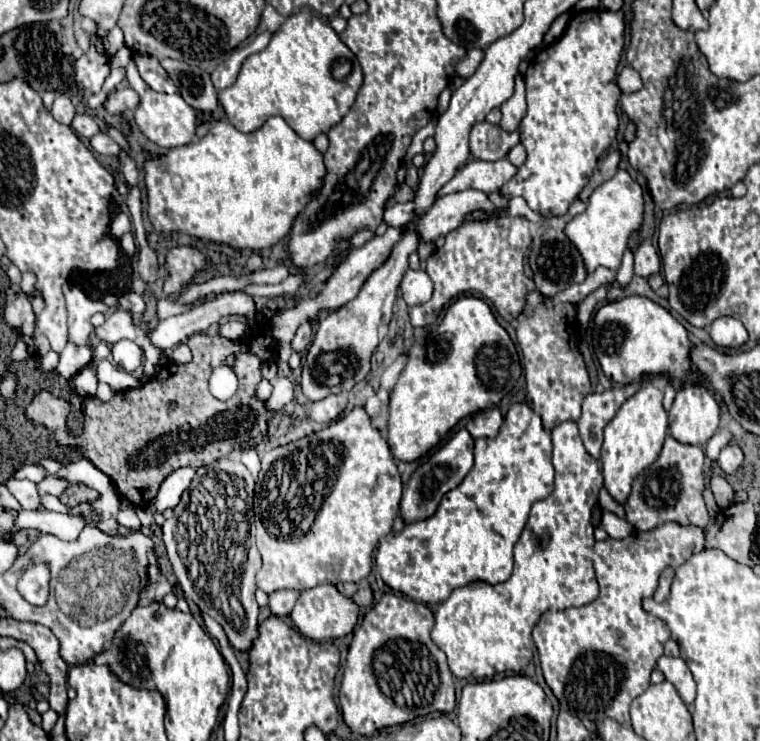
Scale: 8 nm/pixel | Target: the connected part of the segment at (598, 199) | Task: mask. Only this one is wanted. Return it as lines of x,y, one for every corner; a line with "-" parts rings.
620,169
608,183
602,183
590,195
586,211
570,219
564,229
568,239
582,253
588,271
594,271
600,265
614,271
620,267
630,235
636,233
642,225
642,209
642,187
624,169

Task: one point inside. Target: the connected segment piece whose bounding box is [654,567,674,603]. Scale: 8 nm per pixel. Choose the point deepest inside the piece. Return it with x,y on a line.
663,593

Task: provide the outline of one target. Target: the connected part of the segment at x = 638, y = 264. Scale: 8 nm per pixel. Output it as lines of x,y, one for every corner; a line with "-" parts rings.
644,241
634,253
634,275
650,277
654,273
660,273
660,257
652,243

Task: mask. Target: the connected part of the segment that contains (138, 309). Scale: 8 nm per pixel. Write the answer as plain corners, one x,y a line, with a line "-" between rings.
133,291
126,292
122,295
119,298
119,305
122,309
126,309
126,311
130,311
130,313
138,313
138,315
142,315
142,313
146,311
144,299
142,299
140,295
136,295

